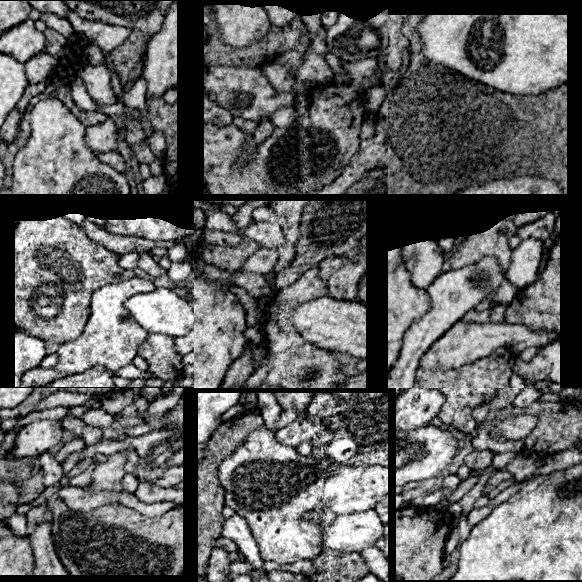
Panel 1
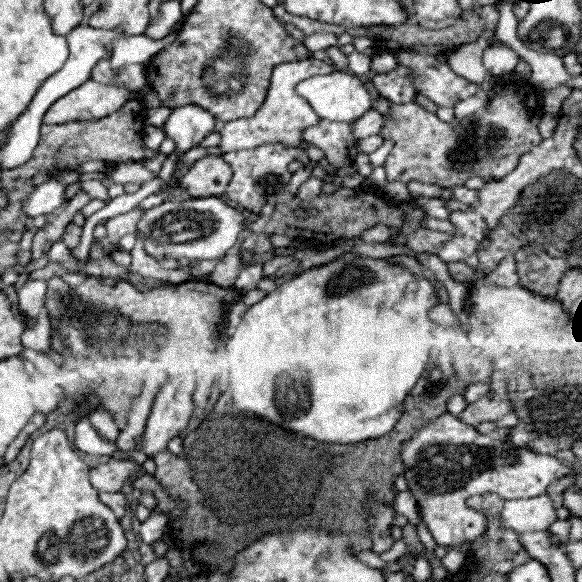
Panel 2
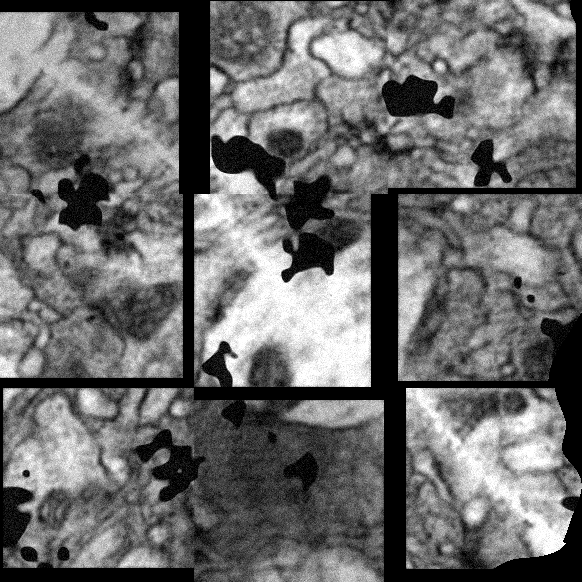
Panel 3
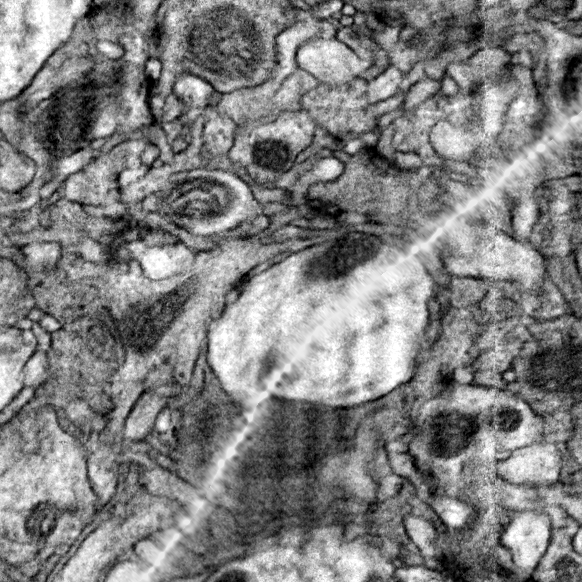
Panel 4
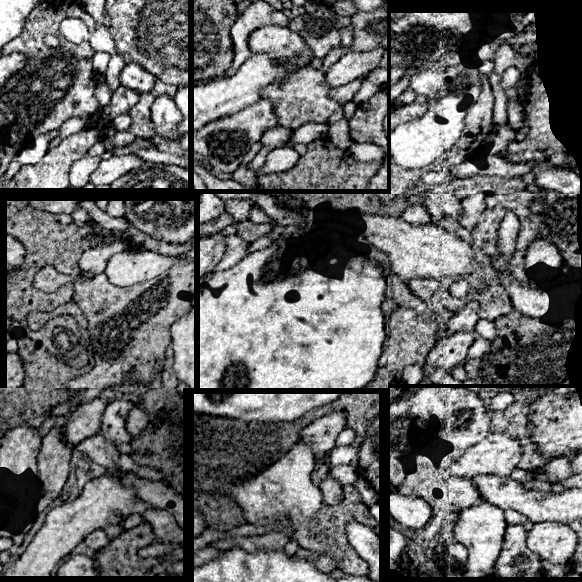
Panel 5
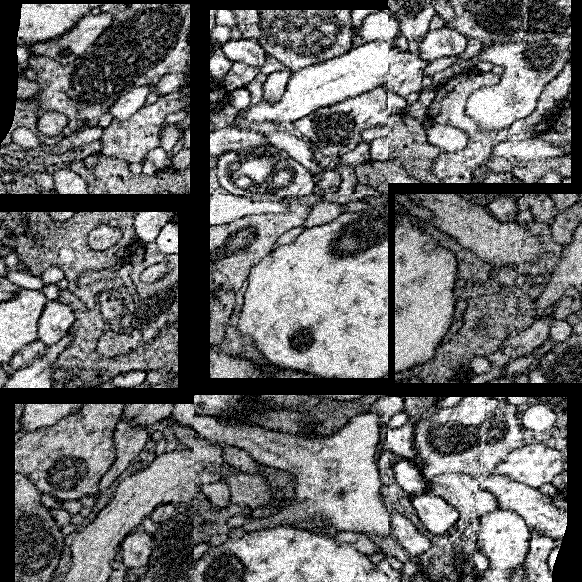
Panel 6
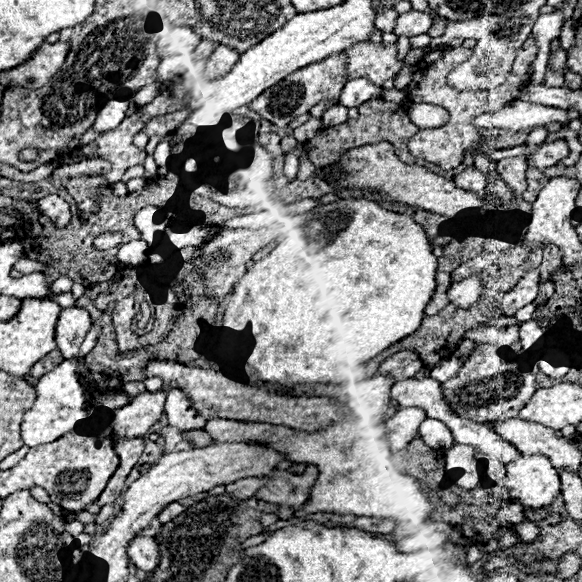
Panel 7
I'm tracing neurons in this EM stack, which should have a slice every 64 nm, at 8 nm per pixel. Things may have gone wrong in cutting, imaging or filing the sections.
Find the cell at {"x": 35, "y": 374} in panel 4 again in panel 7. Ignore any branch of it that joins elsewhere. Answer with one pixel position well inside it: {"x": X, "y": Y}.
{"x": 74, "y": 323}

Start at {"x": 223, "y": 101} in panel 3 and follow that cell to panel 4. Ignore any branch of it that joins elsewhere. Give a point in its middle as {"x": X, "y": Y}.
{"x": 188, "y": 159}

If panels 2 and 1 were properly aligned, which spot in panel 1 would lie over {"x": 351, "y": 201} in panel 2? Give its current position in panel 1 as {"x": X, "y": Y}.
{"x": 566, "y": 412}

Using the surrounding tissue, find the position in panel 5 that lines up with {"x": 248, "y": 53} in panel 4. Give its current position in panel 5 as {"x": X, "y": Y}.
{"x": 200, "y": 45}

